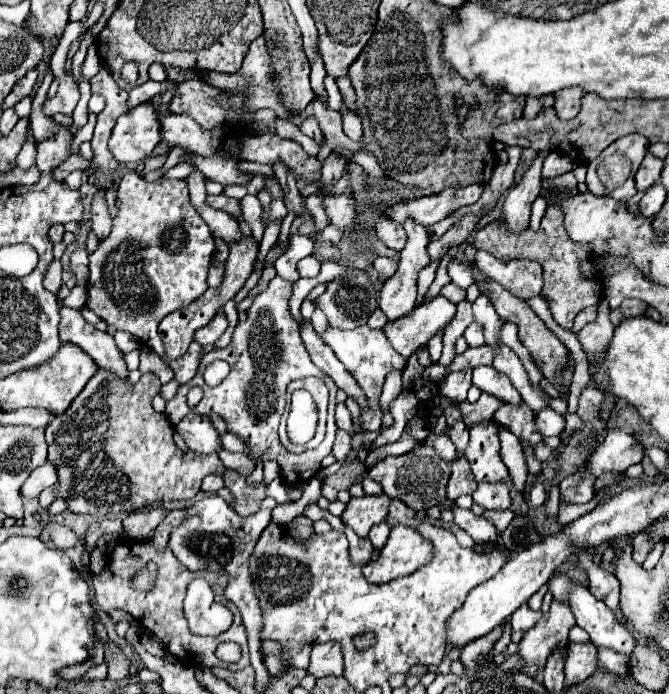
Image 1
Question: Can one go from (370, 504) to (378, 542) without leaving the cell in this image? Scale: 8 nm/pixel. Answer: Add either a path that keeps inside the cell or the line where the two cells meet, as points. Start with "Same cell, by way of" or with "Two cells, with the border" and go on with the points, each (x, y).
Two cells, with the border (367, 538), (369, 531), (376, 524), (386, 521)

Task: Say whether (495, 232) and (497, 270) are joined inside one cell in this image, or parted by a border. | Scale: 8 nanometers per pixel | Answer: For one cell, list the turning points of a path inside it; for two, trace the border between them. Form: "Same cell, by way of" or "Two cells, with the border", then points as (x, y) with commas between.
Two cells, with the border (476, 250), (488, 251), (501, 261), (528, 259), (540, 263), (543, 268), (544, 279), (540, 295)

